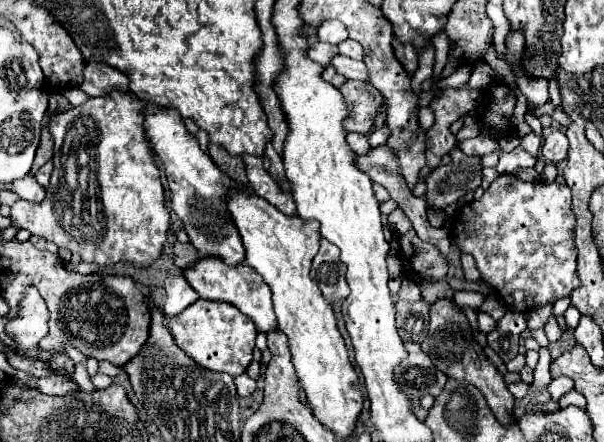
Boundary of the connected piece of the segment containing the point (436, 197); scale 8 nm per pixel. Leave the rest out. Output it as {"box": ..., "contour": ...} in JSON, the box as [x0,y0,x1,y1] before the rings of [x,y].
{"box":[424,147,482,209],"contour":[[[458,147],[452,149],[450,157],[452,163],[434,169],[424,179],[428,185],[426,201],[436,209],[444,209],[458,201],[470,189],[476,191],[482,183],[482,157],[468,157]]]}

